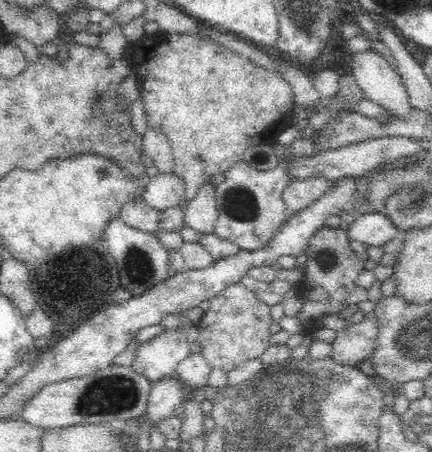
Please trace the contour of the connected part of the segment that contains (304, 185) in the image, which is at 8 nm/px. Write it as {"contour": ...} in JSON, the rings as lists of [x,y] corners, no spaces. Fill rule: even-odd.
{"contour":[[[320,176],[290,182],[282,191],[282,200],[284,200],[288,216],[308,207],[312,201],[316,201],[320,195],[324,195],[324,191],[328,191],[328,187],[332,187],[332,185],[334,182],[320,178]]]}

